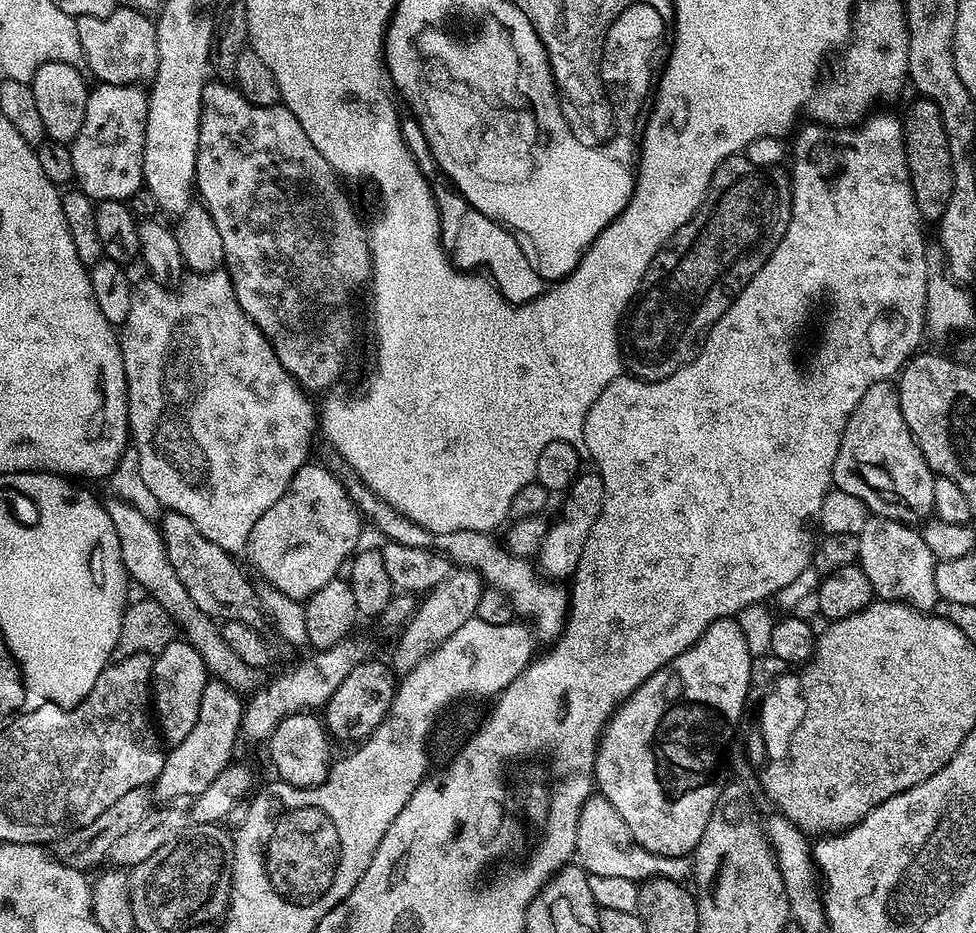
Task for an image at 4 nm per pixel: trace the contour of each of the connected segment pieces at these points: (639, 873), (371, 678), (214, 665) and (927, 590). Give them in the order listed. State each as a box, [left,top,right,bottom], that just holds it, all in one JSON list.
[[576,794,694,882],[322,658,397,742],[103,498,257,694],[859,517,939,611]]

